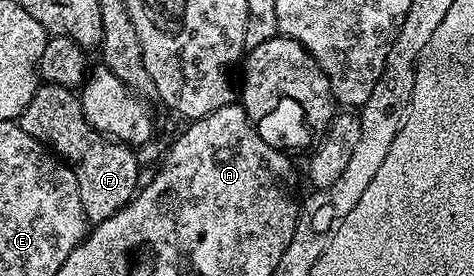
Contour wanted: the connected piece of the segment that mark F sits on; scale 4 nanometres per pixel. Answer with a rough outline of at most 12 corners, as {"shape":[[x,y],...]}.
{"shape":[[37,86],[19,116],[72,167],[89,223],[136,197],[137,151],[91,126],[75,89]]}

